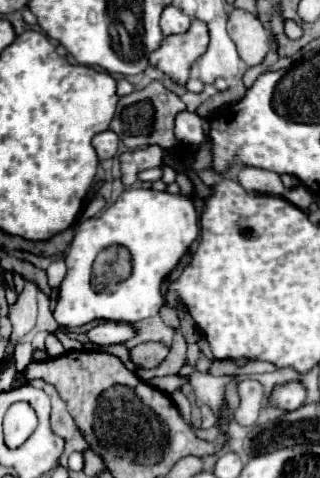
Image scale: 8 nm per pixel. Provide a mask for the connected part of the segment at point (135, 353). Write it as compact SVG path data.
M145 342L129 350L129 356L137 368L157 368L169 354L169 348L159 342Z

